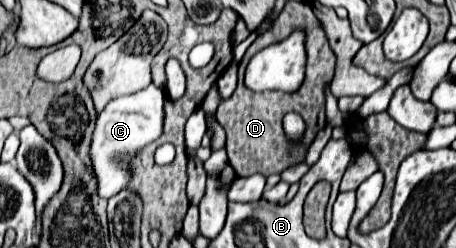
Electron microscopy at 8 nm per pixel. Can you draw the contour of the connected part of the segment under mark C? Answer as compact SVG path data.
M150 84L148 88L120 96L116 100L110 100L102 112L98 112L96 128L90 142L90 160L92 160L92 172L98 182L98 196L110 198L116 192L120 192L126 182L130 180L130 172L126 166L118 164L114 156L126 154L132 156L138 150L142 150L146 144L154 142L162 134L162 122L164 122L164 92Z

